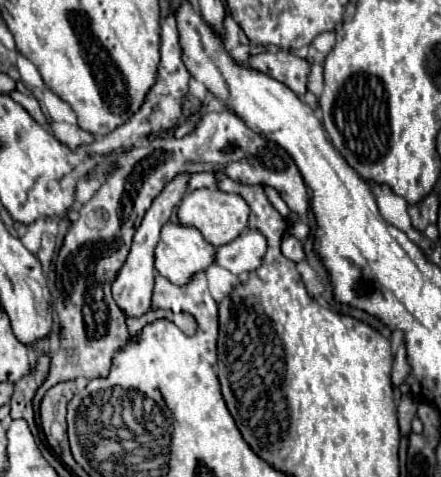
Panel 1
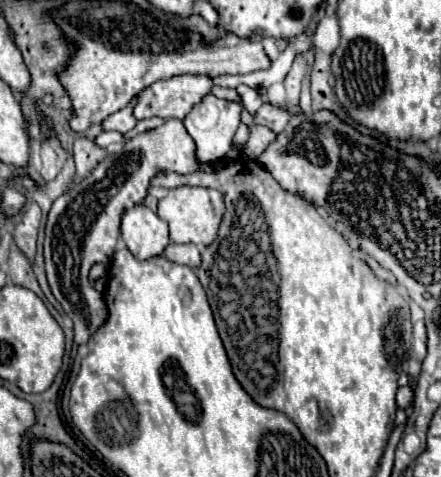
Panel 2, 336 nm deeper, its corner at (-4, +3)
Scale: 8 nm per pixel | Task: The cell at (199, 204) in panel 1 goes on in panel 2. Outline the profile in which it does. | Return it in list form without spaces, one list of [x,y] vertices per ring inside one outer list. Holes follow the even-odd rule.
[[[176,187],[170,189],[164,199],[158,201],[158,217],[164,219],[170,227],[172,243],[194,243],[198,247],[206,247],[216,239],[218,225],[224,213],[222,193],[206,187]]]

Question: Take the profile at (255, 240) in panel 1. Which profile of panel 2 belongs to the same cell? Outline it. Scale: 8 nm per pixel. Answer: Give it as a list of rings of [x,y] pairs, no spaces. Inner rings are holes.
[[[170,243],[168,249],[164,249],[164,257],[172,263],[188,265],[188,267],[198,267],[200,265],[200,249],[196,245],[176,245]]]

